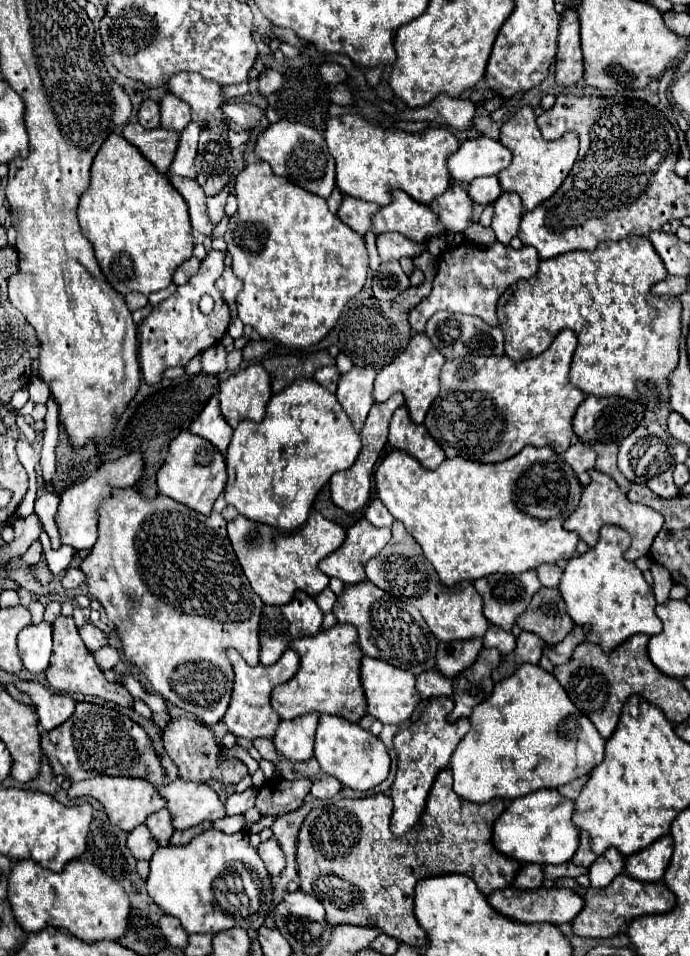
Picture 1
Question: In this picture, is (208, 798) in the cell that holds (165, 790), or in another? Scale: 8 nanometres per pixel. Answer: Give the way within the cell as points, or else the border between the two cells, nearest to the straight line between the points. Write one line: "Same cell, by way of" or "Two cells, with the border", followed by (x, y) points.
Same cell, by way of (187, 793)

